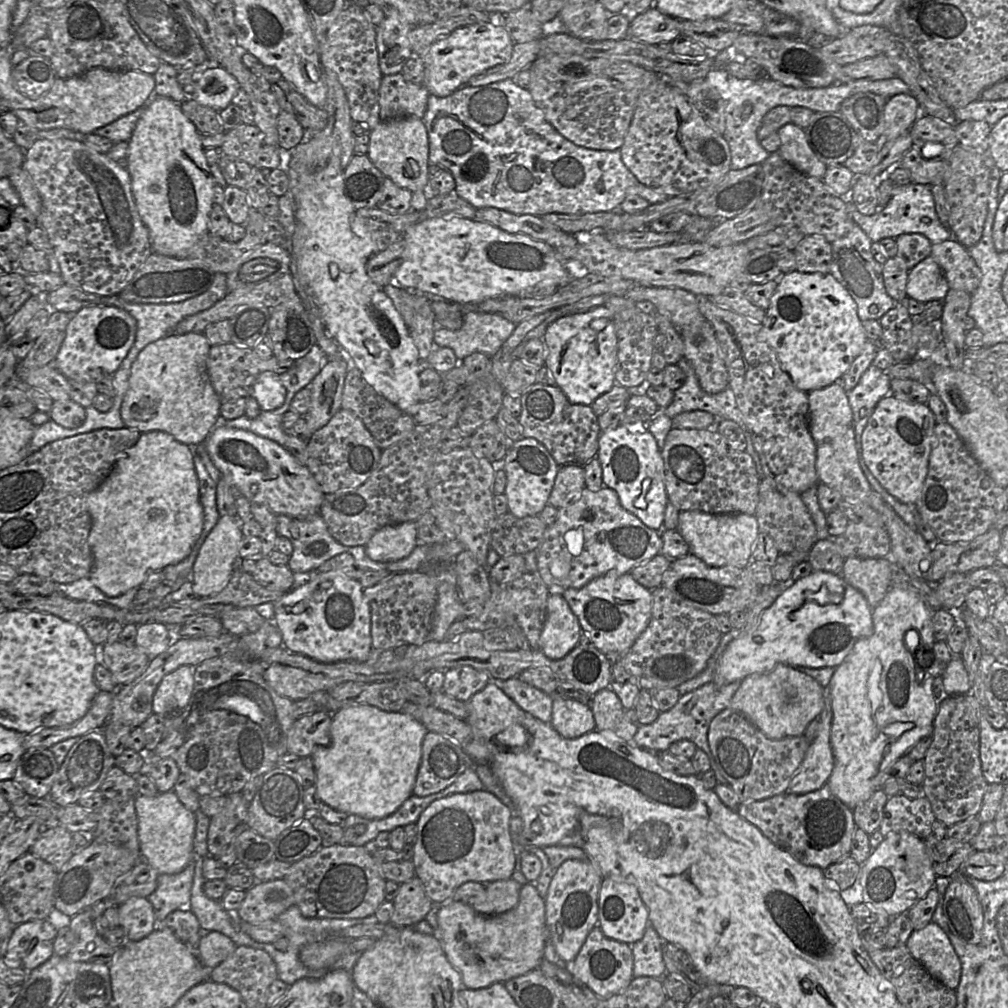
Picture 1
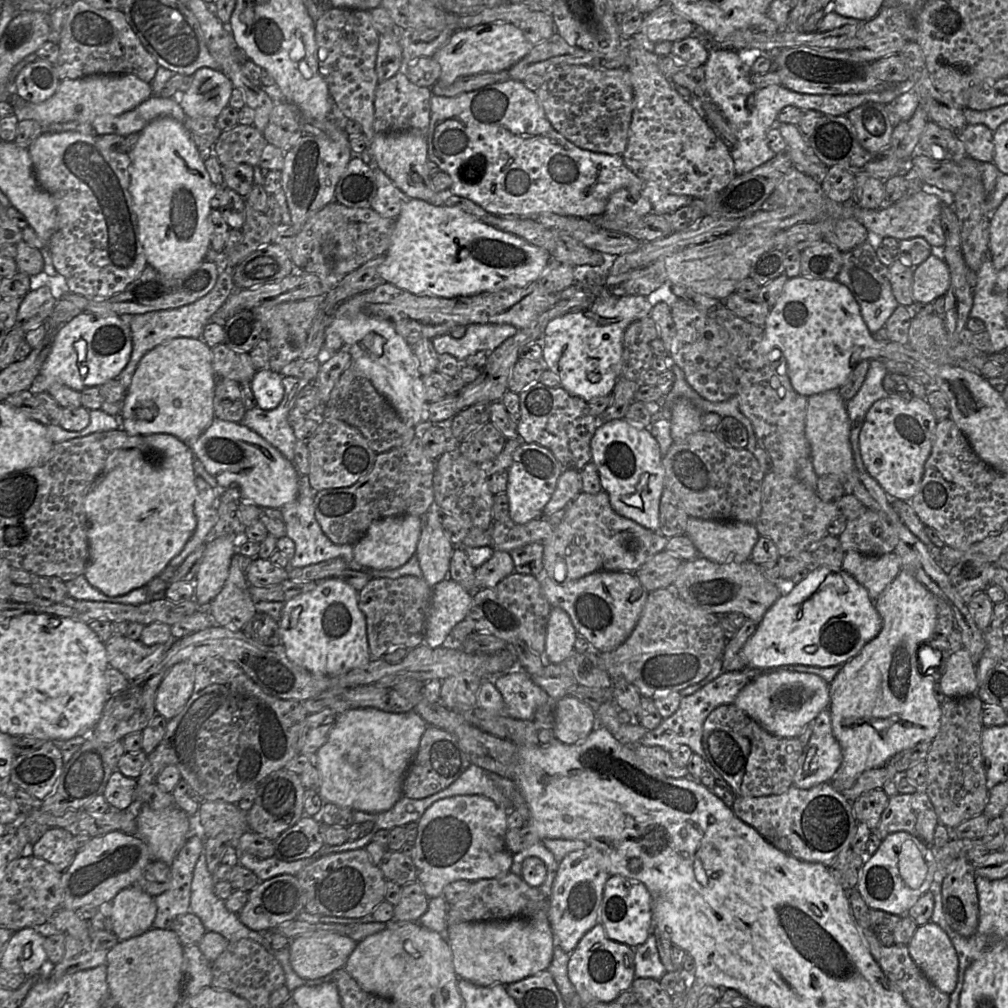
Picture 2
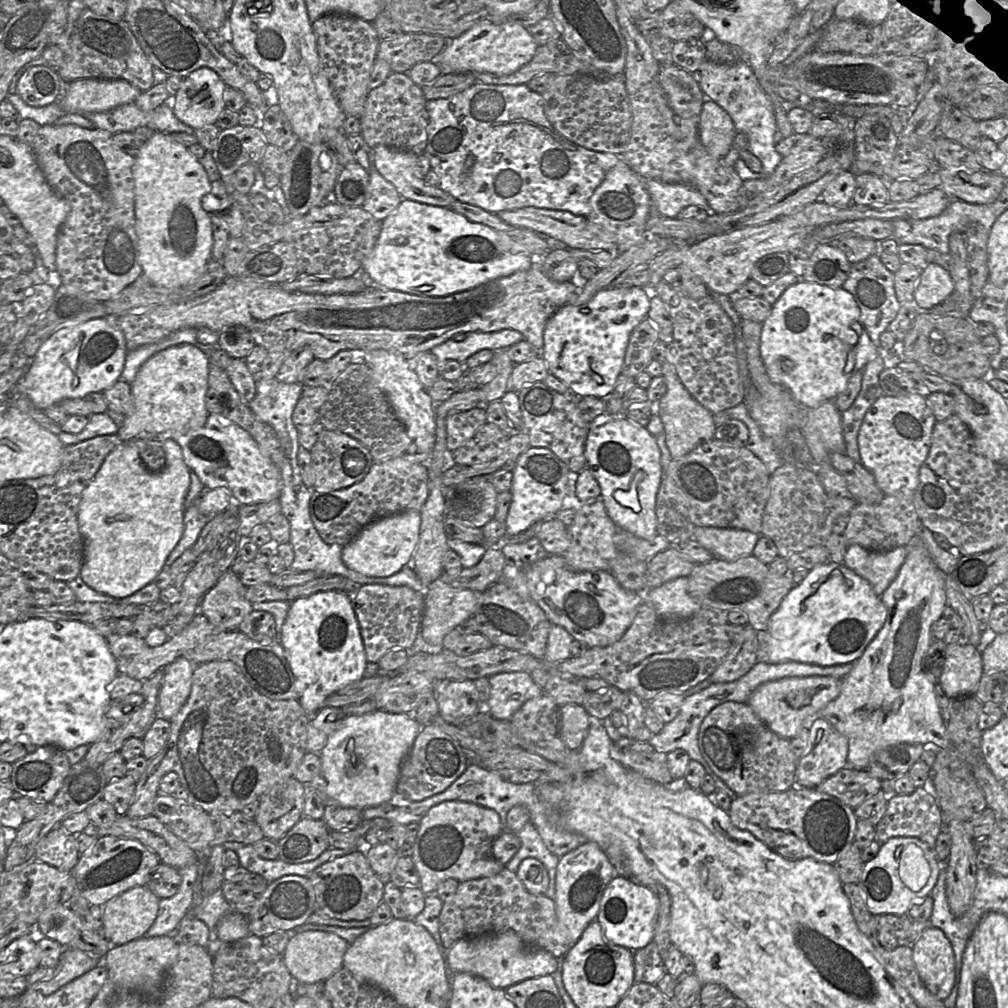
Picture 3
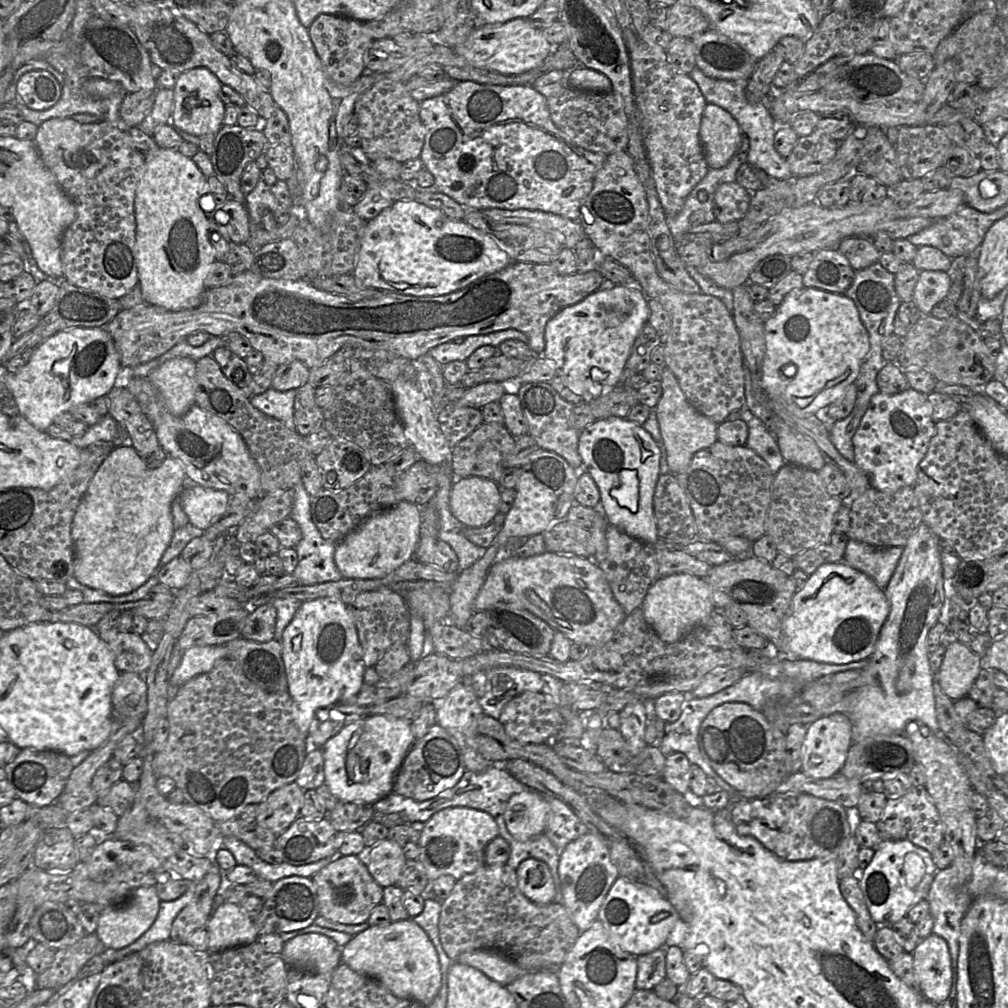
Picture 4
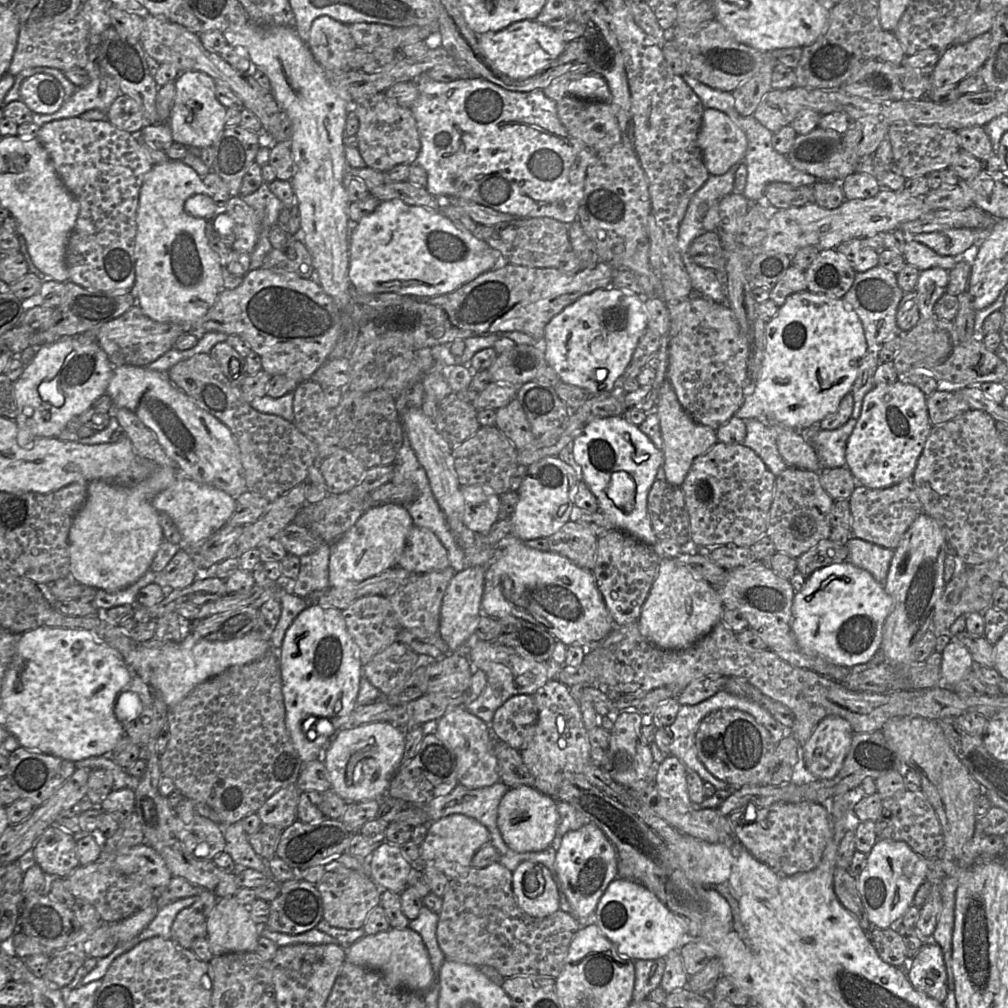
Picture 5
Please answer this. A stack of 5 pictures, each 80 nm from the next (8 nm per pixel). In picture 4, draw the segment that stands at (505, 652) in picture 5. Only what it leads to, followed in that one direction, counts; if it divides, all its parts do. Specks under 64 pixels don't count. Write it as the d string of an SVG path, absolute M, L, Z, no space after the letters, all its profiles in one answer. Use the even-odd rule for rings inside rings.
M496 667L486 671L485 694L479 698L483 713L499 719L505 705L515 696L526 691L541 692L542 675L515 667Z

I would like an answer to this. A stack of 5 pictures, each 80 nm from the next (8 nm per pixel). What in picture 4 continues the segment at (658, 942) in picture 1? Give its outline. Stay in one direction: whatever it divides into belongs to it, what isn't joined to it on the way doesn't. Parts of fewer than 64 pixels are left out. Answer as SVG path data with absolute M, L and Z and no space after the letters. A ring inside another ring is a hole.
M666 947L656 949L645 955L637 956L637 975L635 988L653 990L666 978Z

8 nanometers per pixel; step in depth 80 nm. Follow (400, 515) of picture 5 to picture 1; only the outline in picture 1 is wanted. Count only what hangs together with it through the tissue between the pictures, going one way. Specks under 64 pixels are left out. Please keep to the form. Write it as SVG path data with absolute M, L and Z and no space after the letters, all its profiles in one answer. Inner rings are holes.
M407 521L379 529L365 544L365 553L377 562L397 561L407 557L416 545L416 523Z

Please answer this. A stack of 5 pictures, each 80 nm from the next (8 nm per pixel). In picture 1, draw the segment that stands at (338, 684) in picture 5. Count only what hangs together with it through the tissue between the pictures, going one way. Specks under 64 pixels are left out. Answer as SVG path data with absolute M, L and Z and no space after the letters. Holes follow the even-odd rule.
M340 571L294 573L295 588L274 605L274 622L286 650L319 663L365 662L372 649L370 609L356 579Z

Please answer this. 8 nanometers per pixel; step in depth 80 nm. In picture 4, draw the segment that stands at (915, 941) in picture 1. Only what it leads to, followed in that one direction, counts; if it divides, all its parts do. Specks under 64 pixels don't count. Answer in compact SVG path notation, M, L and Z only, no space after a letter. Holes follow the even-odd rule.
M931 933L921 939L912 956L919 991L932 1003L942 1004L949 995L952 980L951 955L946 940Z

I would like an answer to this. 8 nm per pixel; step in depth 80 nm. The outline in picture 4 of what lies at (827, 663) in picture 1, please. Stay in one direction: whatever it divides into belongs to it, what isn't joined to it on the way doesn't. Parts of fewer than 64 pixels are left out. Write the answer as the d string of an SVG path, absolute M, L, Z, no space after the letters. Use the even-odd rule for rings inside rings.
M845 561L819 566L792 598L783 629L787 639L784 658L828 664L848 664L869 659L890 612L883 589Z

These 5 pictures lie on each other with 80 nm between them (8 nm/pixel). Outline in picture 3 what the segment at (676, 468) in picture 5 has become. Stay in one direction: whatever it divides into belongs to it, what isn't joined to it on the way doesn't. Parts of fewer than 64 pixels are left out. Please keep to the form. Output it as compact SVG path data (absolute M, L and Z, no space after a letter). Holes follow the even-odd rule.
M666 361L662 364L662 368L662 376L665 379L667 390L657 404L658 415L663 423L666 444L671 457L679 459L699 444L715 438L717 427L713 420L713 414L689 393L681 382L675 367Z

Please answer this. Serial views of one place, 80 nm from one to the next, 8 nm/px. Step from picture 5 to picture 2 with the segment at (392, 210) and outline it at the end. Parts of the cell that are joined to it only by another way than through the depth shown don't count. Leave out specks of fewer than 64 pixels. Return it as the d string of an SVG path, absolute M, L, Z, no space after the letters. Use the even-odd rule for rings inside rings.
M411 198L395 219L391 243L378 273L385 283L417 296L454 298L523 288L538 281L551 259L545 249L483 223L458 208L435 206L424 200Z

